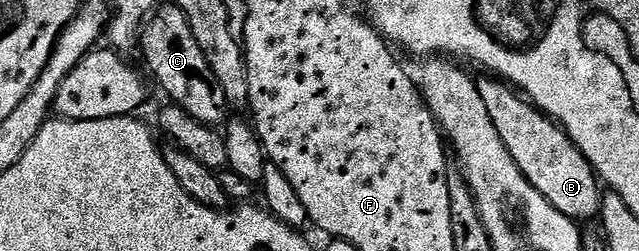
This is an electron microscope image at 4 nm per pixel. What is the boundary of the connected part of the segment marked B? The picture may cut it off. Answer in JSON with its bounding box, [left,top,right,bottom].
[477,77,603,220]

